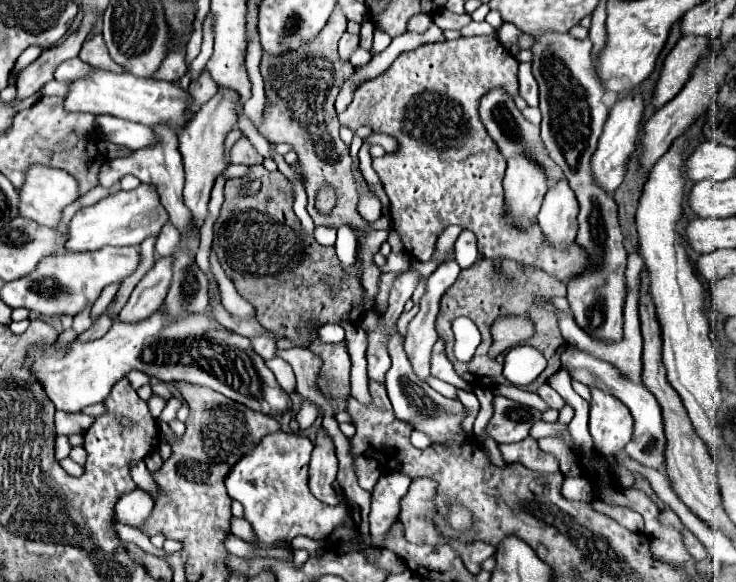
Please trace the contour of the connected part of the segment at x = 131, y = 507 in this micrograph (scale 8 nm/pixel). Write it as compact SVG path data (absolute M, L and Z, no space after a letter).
M133 490L121 496L115 504L115 520L129 526L141 526L153 508L153 498L147 496L143 490Z

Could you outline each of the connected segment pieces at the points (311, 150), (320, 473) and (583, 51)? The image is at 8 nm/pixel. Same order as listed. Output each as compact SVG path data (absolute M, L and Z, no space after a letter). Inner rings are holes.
M337 4L329 22L325 24L325 28L311 40L305 40L301 44L299 50L291 50L291 52L283 52L283 54L269 54L263 52L261 58L261 74L265 80L265 94L267 94L267 106L265 106L265 114L263 114L263 122L257 126L257 130L261 132L261 136L265 137L269 142L285 142L293 148L293 152L297 154L297 164L301 170L301 178L305 180L305 190L307 190L307 212L313 218L315 226L331 226L331 228L339 228L339 226L349 226L353 228L355 234L363 232L363 238L357 238L359 242L359 260L363 266L373 264L373 256L379 252L381 244L387 240L389 230L371 230L369 224L357 214L357 184L353 180L353 160L349 156L349 148L345 146L345 142L339 138L339 120L337 120L337 112L335 112L335 96L339 92L339 88L343 86L343 82L353 74L353 66L351 62L343 62L337 54L337 42L341 38L341 34L347 28L347 16L343 14L341 6ZM331 184L337 192L337 206L333 208L331 216L319 216L315 210L315 192L325 186Z
M319 430L315 450L311 454L309 488L317 500L330 506L340 503L340 498L335 496L335 490L333 490L335 476L337 476L337 458L333 454L333 444Z
M545 32L541 36L535 36L535 44L531 48L533 52L533 76L539 84L539 108L543 114L541 122L541 140L549 152L549 156L555 160L555 164L561 166L563 174L569 180L569 186L577 194L581 212L579 212L579 234L577 234L577 244L585 254L589 256L587 268L571 278L567 282L567 294L569 294L569 304L573 310L573 316L577 324L591 334L593 338L609 338L617 340L621 338L621 322L623 322L623 302L625 302L625 264L627 264L627 250L623 246L623 232L617 222L617 204L609 194L597 190L593 186L593 176L589 174L589 158L593 156L593 150L597 148L597 138L601 136L605 118L609 116L609 108L603 104L603 86L593 74L593 58L591 58L591 42L577 40L569 34L561 32Z

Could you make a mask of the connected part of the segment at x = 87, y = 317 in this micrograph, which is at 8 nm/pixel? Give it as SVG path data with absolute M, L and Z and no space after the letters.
M89 304L83 312L79 312L75 318L73 318L73 328L81 334L81 332L85 332L87 328L91 328L91 324L93 324L93 320L91 320L91 308L93 308L93 304Z

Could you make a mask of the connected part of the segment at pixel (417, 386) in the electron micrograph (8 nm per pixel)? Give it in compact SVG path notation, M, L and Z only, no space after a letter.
M399 358L399 362L395 362L385 378L387 384L387 394L395 406L395 416L399 420L405 420L409 424L413 424L413 428L429 434L433 438L435 444L441 442L461 442L461 438L465 438L467 434L461 430L461 422L465 418L465 408L459 400L449 400L443 398L441 394L437 394L429 384L421 382L413 370L407 358Z

